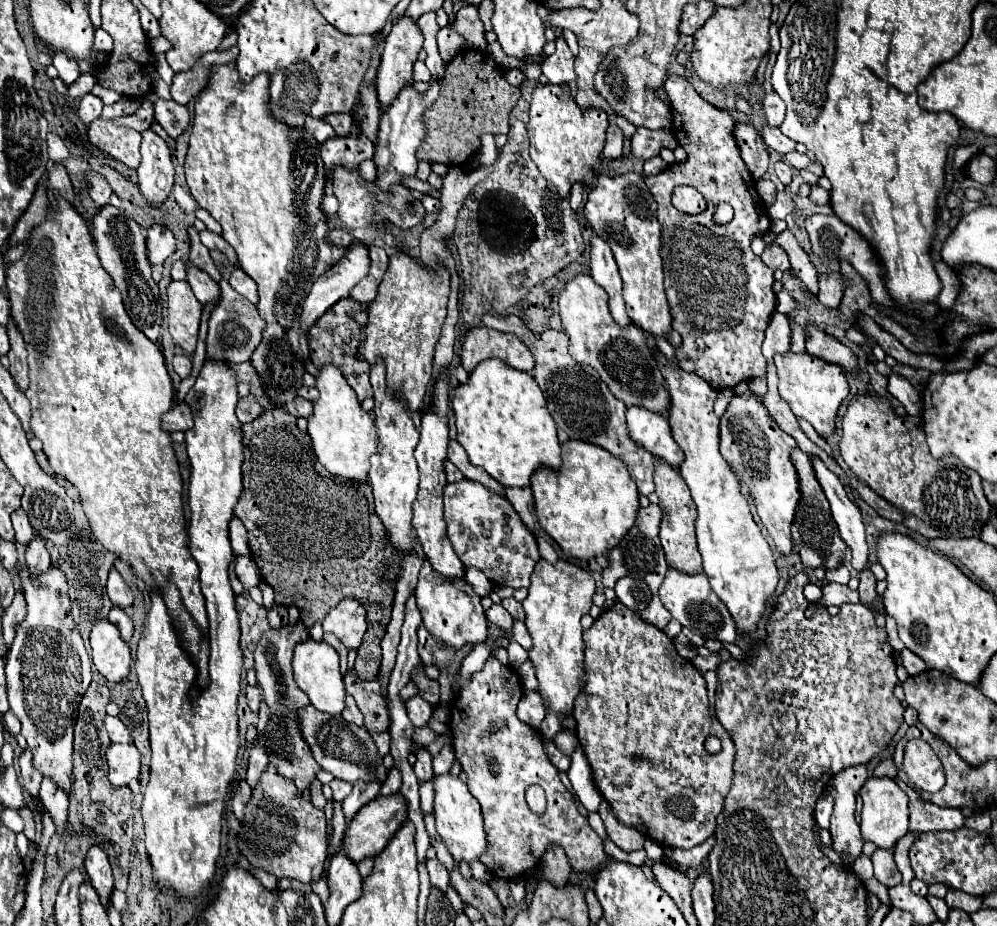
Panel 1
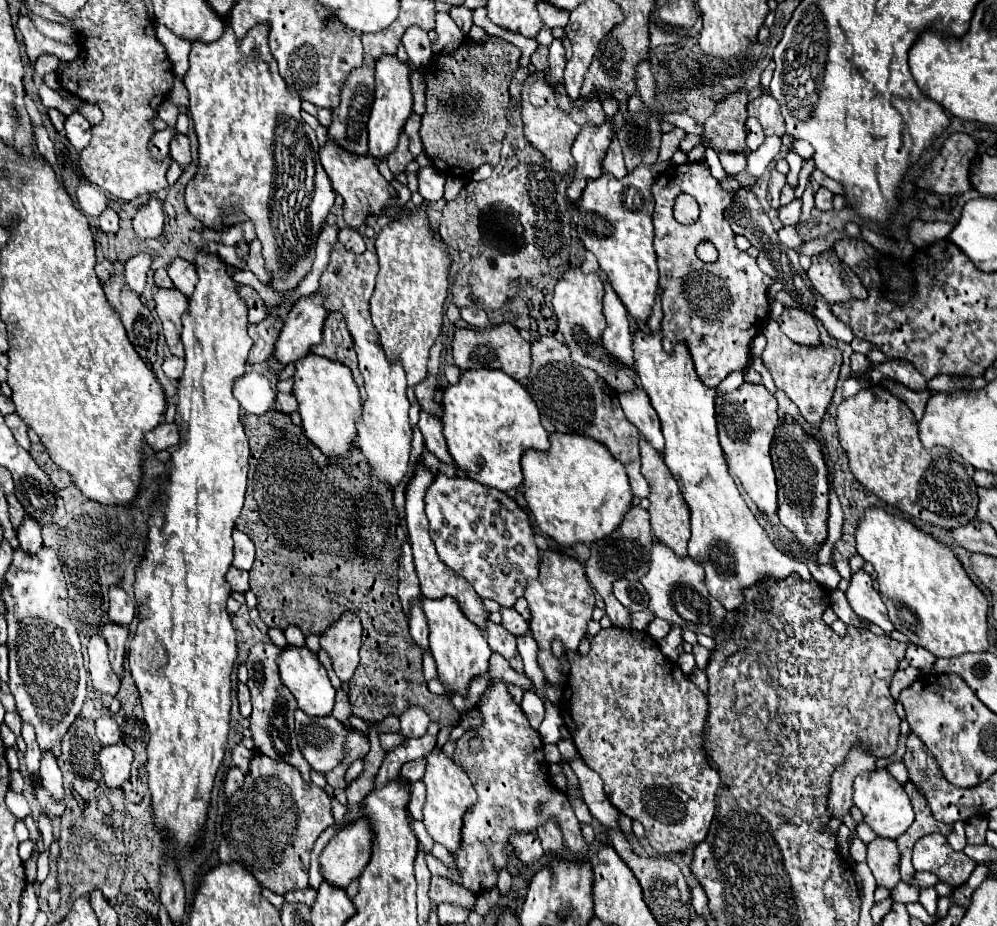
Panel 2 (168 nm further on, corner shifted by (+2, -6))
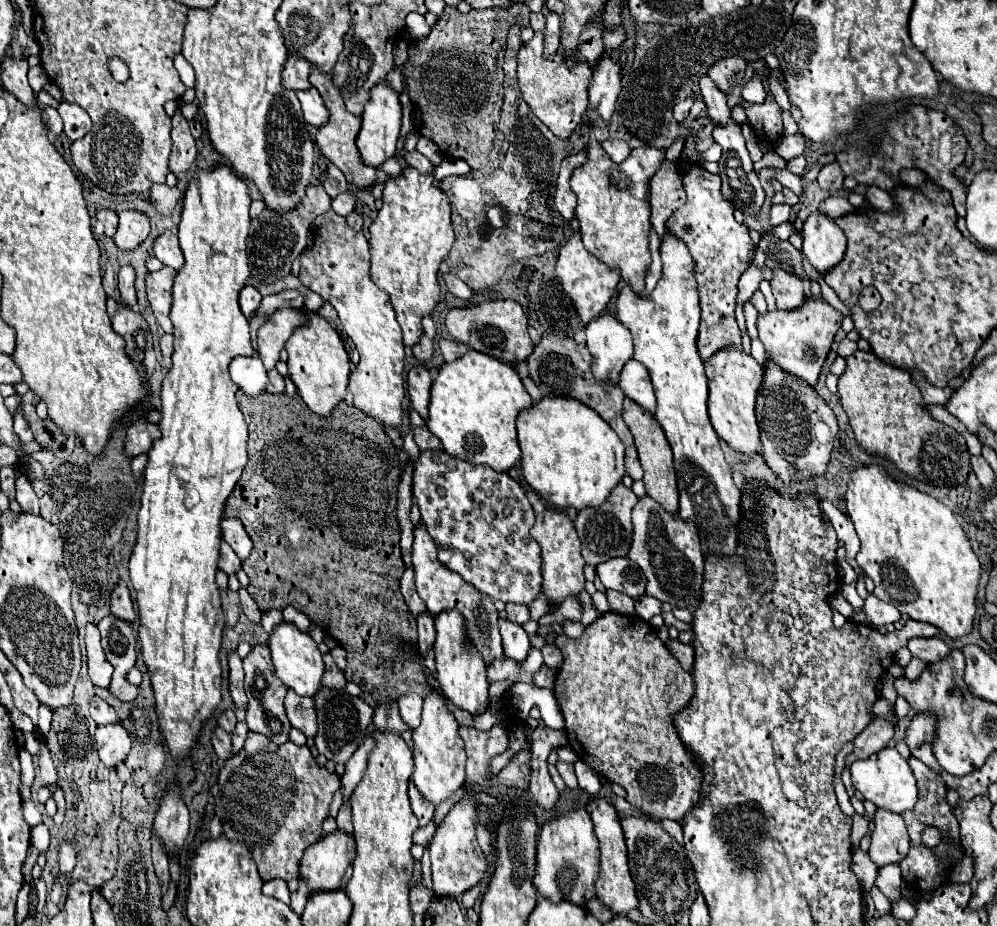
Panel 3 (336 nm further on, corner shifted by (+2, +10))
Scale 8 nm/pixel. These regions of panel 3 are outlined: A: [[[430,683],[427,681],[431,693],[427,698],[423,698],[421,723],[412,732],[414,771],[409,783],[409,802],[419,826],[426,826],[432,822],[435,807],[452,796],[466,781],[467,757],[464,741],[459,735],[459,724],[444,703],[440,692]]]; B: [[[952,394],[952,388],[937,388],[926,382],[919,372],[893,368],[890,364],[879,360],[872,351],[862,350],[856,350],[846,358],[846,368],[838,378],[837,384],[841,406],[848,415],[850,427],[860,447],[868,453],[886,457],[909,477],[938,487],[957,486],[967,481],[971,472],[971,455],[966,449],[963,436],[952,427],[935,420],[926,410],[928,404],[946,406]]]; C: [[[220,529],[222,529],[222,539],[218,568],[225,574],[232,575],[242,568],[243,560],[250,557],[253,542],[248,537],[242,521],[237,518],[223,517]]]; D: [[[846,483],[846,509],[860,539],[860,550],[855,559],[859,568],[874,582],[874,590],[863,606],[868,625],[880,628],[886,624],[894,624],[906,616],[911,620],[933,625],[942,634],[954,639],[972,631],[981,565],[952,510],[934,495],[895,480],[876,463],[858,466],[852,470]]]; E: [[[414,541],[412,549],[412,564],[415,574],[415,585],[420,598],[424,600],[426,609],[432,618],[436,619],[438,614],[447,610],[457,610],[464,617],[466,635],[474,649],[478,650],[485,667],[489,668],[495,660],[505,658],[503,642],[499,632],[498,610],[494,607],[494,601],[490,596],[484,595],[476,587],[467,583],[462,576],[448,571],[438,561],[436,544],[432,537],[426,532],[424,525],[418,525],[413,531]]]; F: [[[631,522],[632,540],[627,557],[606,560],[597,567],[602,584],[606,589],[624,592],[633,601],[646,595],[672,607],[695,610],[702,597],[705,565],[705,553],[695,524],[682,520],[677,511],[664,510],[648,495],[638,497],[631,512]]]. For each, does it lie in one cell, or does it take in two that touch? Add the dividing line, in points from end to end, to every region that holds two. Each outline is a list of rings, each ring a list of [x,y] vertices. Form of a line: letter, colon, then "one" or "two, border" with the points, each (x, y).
A: two, border (411, 781), (421, 795), (435, 806)
B: two, border (911, 371), (911, 377), (926, 404)
C: two, border (222, 538), (231, 550), (242, 561)
D: two, border (872, 595), (887, 603), (891, 603), (903, 615)
E: one
F: two, border (627, 557), (638, 566), (646, 578), (645, 594)

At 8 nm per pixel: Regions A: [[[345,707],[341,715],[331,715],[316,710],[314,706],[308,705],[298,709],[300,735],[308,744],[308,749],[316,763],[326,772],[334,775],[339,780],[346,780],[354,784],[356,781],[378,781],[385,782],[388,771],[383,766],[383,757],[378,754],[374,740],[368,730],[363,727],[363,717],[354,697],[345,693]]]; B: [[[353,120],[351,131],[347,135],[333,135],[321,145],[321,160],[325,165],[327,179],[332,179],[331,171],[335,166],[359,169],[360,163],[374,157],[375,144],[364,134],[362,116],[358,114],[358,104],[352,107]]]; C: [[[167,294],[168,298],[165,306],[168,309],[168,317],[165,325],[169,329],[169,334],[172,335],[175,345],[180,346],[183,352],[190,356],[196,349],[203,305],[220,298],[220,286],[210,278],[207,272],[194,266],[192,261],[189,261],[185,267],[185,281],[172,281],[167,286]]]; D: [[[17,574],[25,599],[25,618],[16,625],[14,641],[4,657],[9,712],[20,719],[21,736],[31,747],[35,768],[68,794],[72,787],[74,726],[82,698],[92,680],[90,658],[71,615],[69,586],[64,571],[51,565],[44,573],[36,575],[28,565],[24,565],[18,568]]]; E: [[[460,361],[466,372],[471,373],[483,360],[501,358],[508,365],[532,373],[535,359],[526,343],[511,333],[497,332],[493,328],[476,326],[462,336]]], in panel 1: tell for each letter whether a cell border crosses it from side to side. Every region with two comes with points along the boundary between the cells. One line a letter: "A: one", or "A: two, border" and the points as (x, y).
A: two, border (341, 714), (347, 721), (362, 727)
B: one
C: two, border (185, 280), (193, 295), (202, 305)
D: one
E: one

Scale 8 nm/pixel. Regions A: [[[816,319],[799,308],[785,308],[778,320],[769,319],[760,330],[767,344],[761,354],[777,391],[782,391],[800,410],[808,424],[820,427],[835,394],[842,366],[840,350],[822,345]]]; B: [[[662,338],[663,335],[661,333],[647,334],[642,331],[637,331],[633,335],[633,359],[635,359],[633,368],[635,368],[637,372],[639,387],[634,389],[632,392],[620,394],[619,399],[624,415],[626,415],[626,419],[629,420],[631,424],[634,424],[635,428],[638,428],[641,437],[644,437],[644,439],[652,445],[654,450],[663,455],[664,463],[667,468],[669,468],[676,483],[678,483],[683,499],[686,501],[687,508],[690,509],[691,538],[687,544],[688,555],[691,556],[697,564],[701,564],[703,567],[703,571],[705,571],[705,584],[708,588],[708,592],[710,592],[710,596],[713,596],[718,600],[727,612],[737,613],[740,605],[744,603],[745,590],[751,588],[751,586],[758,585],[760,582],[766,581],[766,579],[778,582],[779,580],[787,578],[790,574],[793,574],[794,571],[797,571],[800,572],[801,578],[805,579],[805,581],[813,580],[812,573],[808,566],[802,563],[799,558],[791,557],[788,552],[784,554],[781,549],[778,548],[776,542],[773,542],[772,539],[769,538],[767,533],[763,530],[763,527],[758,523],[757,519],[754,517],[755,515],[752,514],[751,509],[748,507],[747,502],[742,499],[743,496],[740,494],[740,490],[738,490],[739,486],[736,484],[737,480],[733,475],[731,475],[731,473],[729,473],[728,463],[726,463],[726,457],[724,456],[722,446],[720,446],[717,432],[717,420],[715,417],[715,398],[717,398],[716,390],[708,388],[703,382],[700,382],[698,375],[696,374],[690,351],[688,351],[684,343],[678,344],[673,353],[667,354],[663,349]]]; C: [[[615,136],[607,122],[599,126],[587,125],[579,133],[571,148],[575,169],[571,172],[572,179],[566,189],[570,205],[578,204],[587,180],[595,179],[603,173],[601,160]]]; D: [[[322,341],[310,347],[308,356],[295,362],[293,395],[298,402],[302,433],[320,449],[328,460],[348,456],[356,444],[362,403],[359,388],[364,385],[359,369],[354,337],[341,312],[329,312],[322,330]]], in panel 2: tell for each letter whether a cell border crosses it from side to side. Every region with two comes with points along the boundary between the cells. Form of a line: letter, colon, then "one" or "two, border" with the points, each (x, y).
A: two, border (777, 320), (779, 327), (796, 343), (809, 346), (821, 345)
B: two, border (639, 387), (647, 396), (658, 416), (664, 438), (663, 454)
C: one
D: two, border (310, 353), (322, 355), (345, 365), (349, 369), (353, 381), (358, 388)

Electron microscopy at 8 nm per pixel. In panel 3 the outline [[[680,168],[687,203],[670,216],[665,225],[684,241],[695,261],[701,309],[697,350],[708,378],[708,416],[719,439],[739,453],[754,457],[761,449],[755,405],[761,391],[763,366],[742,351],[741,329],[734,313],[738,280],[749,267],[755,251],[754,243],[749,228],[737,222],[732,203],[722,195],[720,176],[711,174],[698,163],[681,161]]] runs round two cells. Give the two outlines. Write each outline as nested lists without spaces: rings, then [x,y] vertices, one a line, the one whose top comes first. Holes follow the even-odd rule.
[[[680,162],[681,181],[687,194],[687,203],[678,208],[665,224],[671,233],[679,240],[683,240],[695,261],[695,278],[698,282],[699,305],[701,320],[697,337],[697,350],[700,358],[705,361],[715,352],[726,347],[741,348],[741,329],[737,324],[735,308],[737,306],[738,280],[749,267],[749,260],[753,257],[755,247],[750,238],[749,228],[746,224],[739,224],[734,218],[732,203],[725,200],[721,191],[721,178],[718,174],[711,174],[698,163]]]
[[[726,347],[703,361],[708,378],[707,410],[719,439],[734,450],[754,457],[761,449],[760,433],[755,416],[757,394],[761,391],[763,366],[741,348]]]

